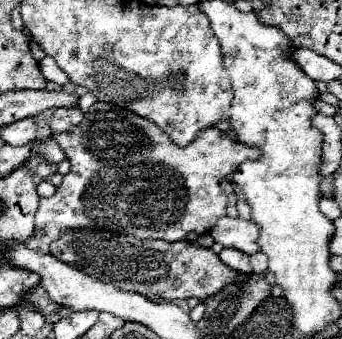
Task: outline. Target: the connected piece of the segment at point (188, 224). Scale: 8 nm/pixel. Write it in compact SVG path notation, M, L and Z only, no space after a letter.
M97 100L93 110L85 114L83 122L75 126L71 132L51 134L55 142L65 152L71 162L71 170L63 176L61 186L49 198L41 198L39 210L35 216L35 230L43 230L45 236L31 236L27 248L49 254L49 244L63 234L63 230L71 228L97 228L109 230L117 234L131 234L135 238L159 238L167 242L185 240L189 232L207 234L213 224L225 216L227 194L221 188L221 182L227 180L235 168L247 158L259 158L259 150L251 146L243 146L227 136L221 136L217 128L207 128L199 132L199 138L189 146L181 148L171 142L171 138L157 128L153 122L133 114L127 108L117 104Z

